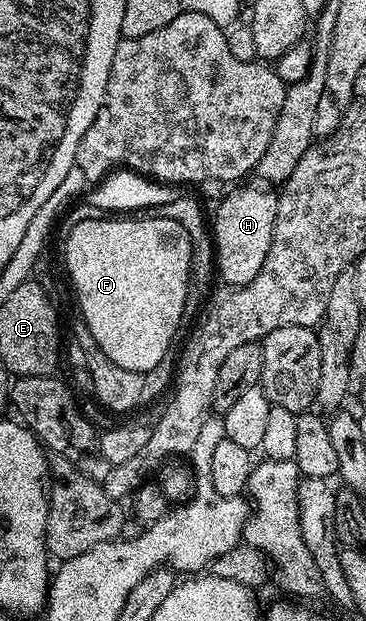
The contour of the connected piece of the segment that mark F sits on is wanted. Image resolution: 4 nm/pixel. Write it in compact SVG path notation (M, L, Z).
M95 216L99 218L85 218L82 222L77 222L69 230L69 235L65 238L65 266L69 269L69 278L73 281L73 290L77 293L77 306L81 309L80 321L87 324L91 336L95 336L95 344L107 356L107 360L115 360L119 368L127 368L131 372L147 373L159 360L163 360L165 354L170 353L169 345L173 342L173 337L177 334L177 329L183 326L181 317L183 316L184 301L187 299L188 270L191 264L192 244L190 236L183 226L171 219L147 219L133 220L130 216Z

